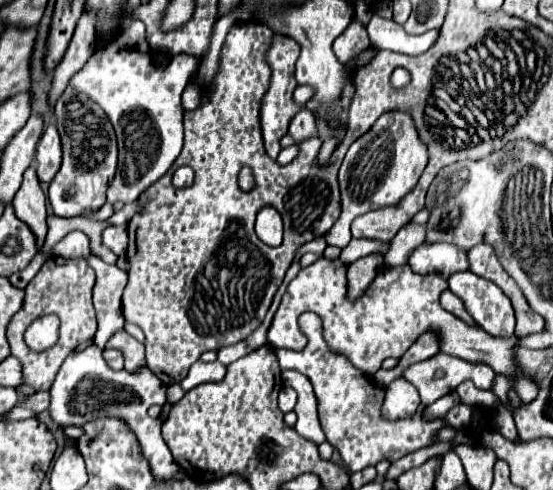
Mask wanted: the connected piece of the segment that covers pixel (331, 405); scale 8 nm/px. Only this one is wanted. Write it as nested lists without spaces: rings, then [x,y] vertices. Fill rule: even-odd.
[[[316,314],[300,316],[300,328],[304,330],[304,334],[308,334],[306,348],[300,352],[280,348],[280,350],[276,350],[278,362],[282,368],[298,370],[310,378],[310,382],[314,386],[316,400],[318,400],[320,426],[326,434],[326,440],[334,448],[340,450],[344,464],[352,472],[358,472],[366,466],[376,466],[380,460],[394,462],[410,452],[432,446],[438,430],[442,430],[444,426],[452,426],[456,430],[470,426],[472,406],[468,406],[468,404],[458,404],[452,410],[448,410],[442,418],[436,418],[436,420],[424,420],[424,410],[426,410],[424,404],[408,418],[386,420],[382,416],[384,386],[376,384],[370,376],[360,372],[358,368],[354,368],[344,354],[334,352],[324,342],[320,318],[316,318]]]

